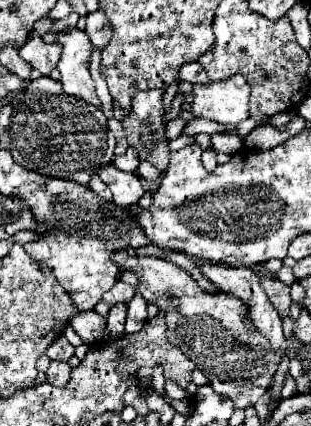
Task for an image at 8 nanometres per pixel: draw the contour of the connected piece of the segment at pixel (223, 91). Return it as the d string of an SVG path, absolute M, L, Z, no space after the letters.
M239 74L213 82L211 86L195 86L195 98L191 110L199 118L215 120L227 126L237 126L249 118L249 96L251 88Z

